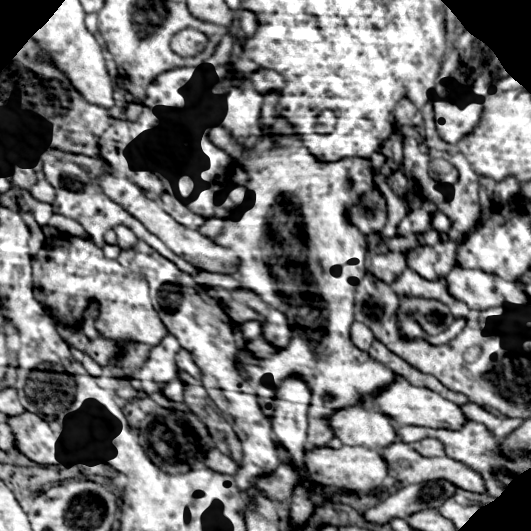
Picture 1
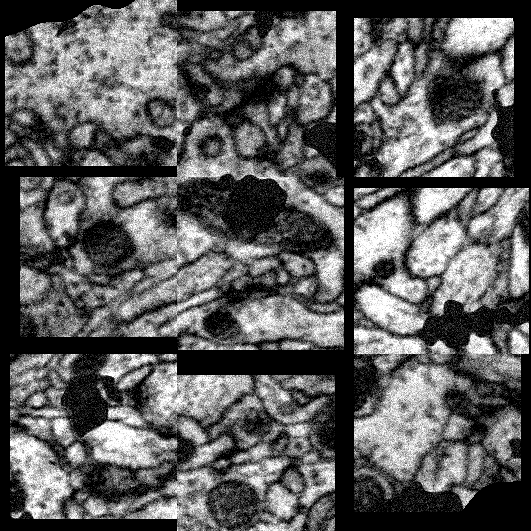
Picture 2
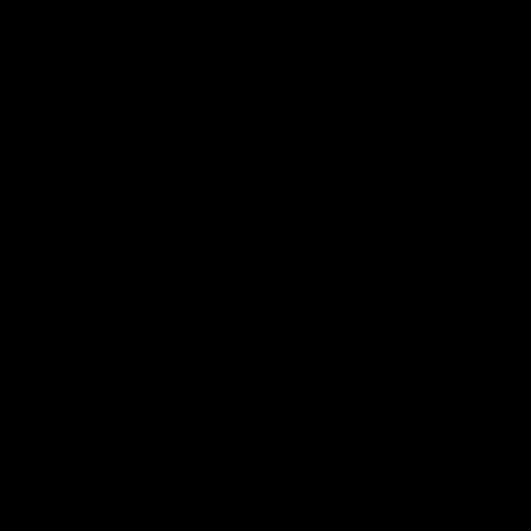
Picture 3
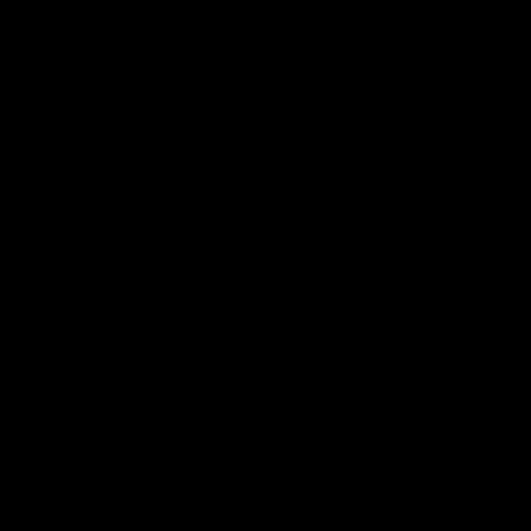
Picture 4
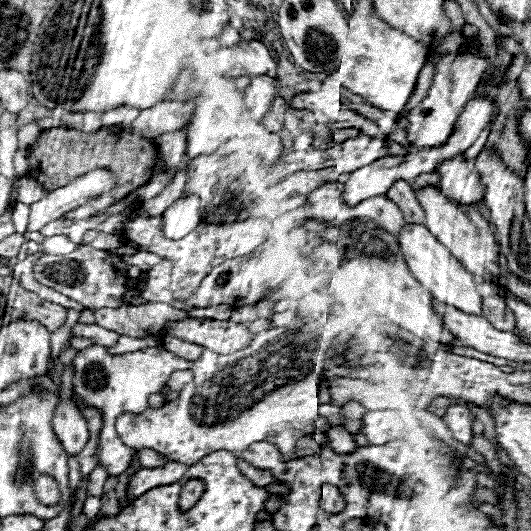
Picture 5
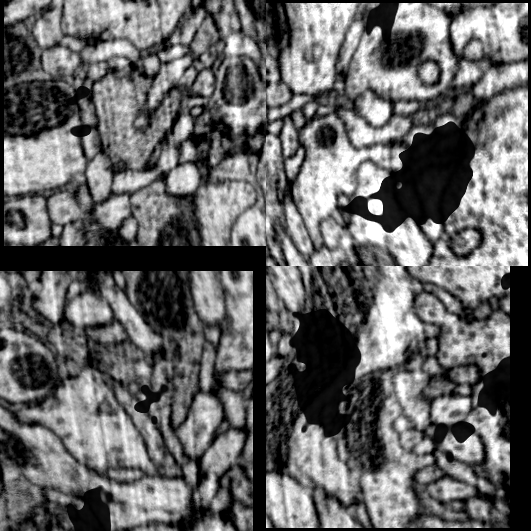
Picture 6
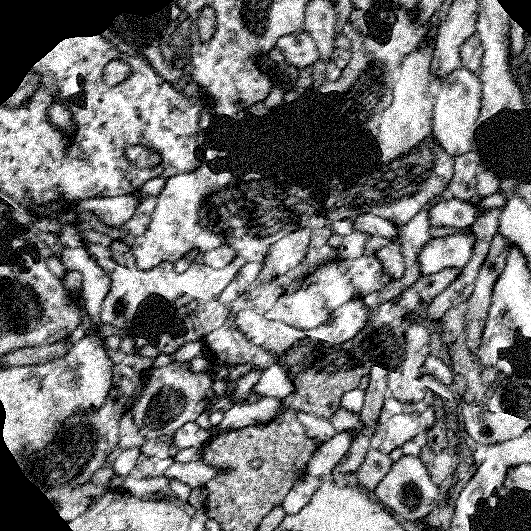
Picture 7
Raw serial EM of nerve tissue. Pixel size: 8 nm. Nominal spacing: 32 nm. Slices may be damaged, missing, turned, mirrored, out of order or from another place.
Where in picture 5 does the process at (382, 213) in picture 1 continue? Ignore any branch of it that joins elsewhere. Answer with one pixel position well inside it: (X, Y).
(308, 446)

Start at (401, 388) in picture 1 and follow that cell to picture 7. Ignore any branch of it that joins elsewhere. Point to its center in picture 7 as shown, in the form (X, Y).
(461, 22)

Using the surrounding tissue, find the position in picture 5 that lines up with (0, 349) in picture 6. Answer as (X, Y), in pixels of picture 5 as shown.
(297, 17)

